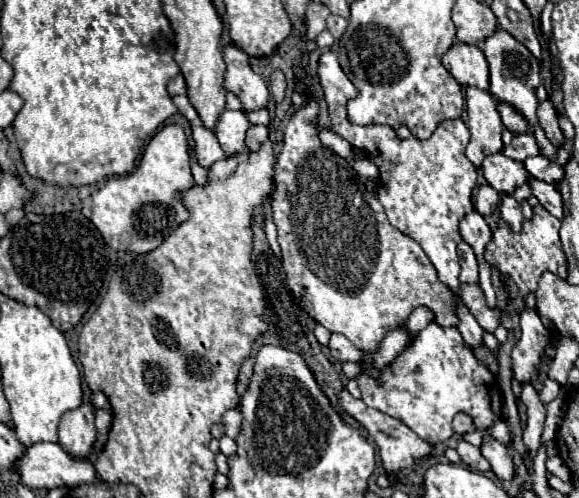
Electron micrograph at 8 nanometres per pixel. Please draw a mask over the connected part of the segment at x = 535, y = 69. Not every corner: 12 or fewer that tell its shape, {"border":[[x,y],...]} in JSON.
{"border":[[497,28],[481,44],[489,92],[515,106],[533,126],[539,154],[557,148],[537,124],[539,62]]}

